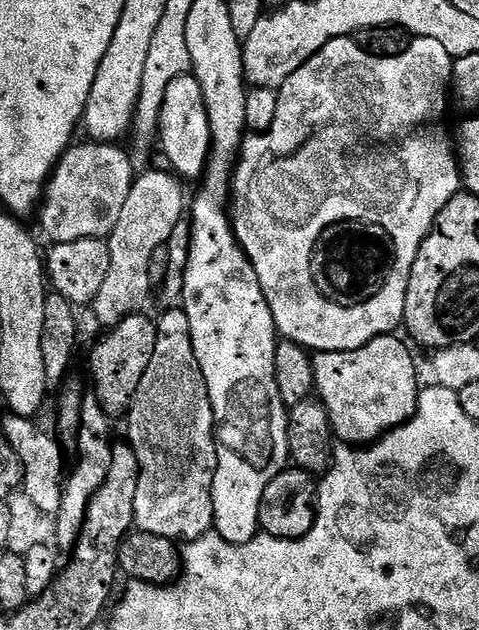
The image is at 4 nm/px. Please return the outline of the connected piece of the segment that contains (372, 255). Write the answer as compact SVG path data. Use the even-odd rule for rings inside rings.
M354 221L330 225L321 239L317 239L311 256L315 286L324 297L346 309L371 301L385 287L392 264L393 250L385 231L376 225L360 225Z

